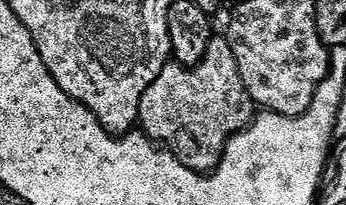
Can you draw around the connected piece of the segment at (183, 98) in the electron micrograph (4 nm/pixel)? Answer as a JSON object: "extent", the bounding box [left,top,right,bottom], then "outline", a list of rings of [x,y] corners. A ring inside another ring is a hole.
{"extent":[139,37,257,173],"outline":[[[213,37],[205,57],[196,67],[182,67],[171,61],[161,69],[157,81],[145,89],[139,106],[143,134],[179,158],[181,165],[200,173],[210,173],[227,148],[227,142],[255,120],[257,108],[241,81],[233,45],[225,37]]]}

